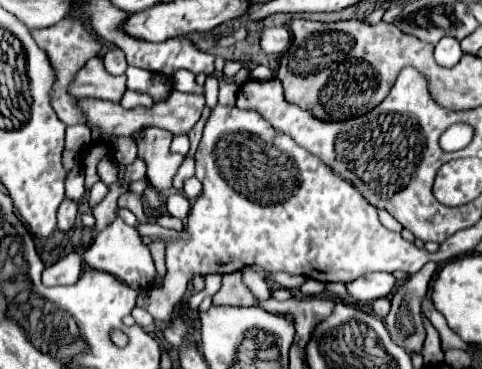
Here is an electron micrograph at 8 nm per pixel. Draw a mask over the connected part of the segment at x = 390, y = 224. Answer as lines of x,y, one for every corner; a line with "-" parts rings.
379,210
379,220
381,220
381,224
383,224
387,230
391,230
391,232
401,232
401,230
403,230
403,226
401,226
387,210

